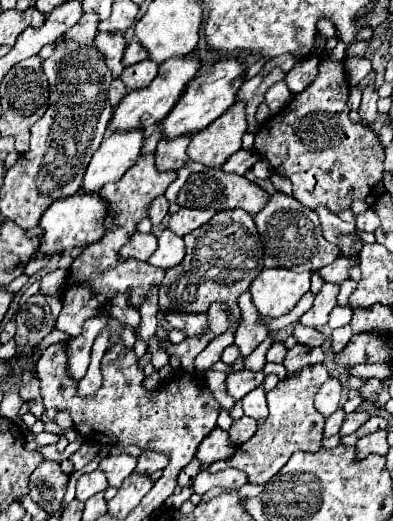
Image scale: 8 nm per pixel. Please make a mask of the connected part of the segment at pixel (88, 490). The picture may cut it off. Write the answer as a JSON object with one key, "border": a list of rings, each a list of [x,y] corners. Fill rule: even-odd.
{"border":[[[93,470],[89,474],[83,474],[79,480],[77,480],[77,498],[79,500],[87,500],[91,498],[93,494],[97,492],[103,492],[107,490],[107,478],[105,478],[105,472],[103,470]]]}

